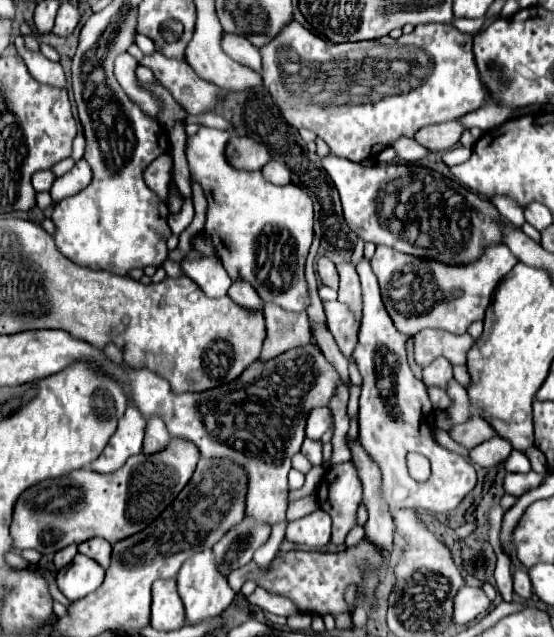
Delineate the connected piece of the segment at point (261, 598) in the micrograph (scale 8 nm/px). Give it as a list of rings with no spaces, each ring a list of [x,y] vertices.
[[[256,587],[256,591],[246,597],[246,601],[248,601],[250,605],[258,605],[258,607],[262,607],[264,611],[274,613],[274,615],[290,617],[290,615],[296,615],[296,613],[298,613],[298,607],[296,607],[288,597],[270,593],[270,591],[262,589],[262,587]]]

